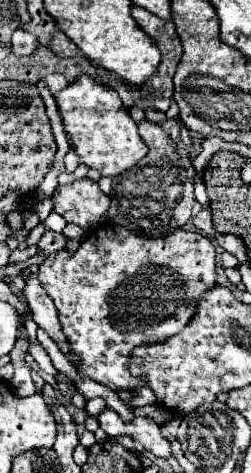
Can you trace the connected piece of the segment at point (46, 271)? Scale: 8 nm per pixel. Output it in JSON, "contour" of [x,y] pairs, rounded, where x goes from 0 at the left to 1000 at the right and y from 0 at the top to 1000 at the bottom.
{"contour":[[[418,474],[378,490],[355,490],[299,533],[251,524],[195,537],[155,562],[155,596],[219,638],[235,685],[275,727],[275,748],[307,757],[299,782],[331,799],[378,803],[442,825],[530,829],[586,816],[586,808],[578,795],[546,799],[522,791],[522,744],[554,732],[649,723],[673,710],[713,706],[761,681],[785,638],[817,617],[865,605],[857,562],[857,520],[841,503],[793,490],[705,482],[649,503],[562,503],[490,478]]]}

